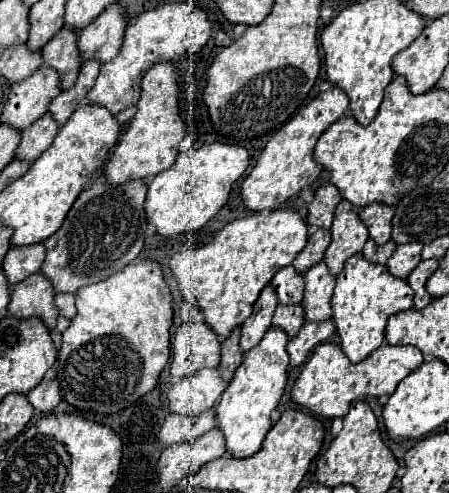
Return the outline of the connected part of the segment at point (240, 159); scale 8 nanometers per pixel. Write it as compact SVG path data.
M214 141L202 145L196 151L180 153L174 167L158 173L146 193L146 215L156 231L164 237L172 237L184 231L202 229L228 201L232 185L242 177L250 165L250 151L240 145Z

